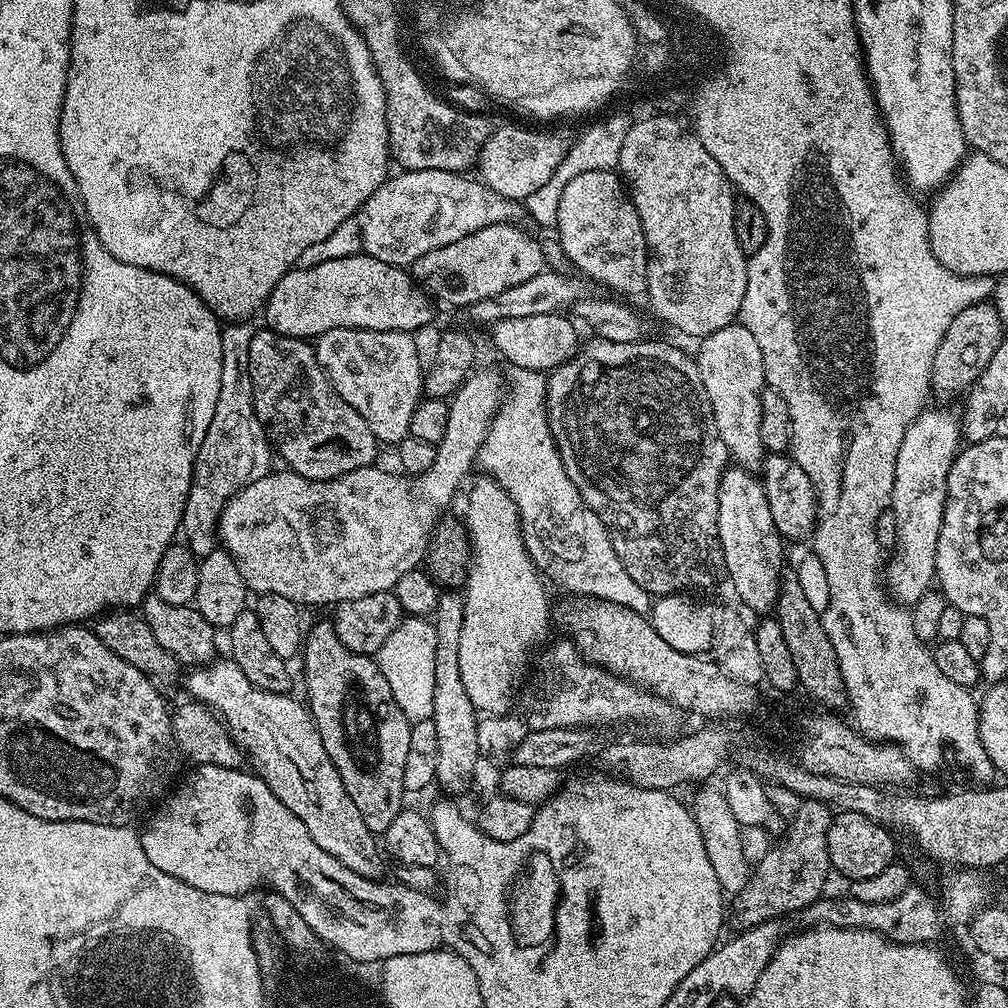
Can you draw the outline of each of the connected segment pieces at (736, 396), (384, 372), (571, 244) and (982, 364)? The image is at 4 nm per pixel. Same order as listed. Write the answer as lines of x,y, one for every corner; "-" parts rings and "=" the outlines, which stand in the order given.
739,322
714,330
714,334
703,337
699,344
700,349
694,352
694,359
702,374
702,386
706,386
706,398
710,398
710,410
714,410
714,422
718,425
718,434
722,434
722,442
726,442
728,455
739,467
759,469
766,455
762,442
762,394
766,387
762,350
754,334
=
335,328
334,330
326,330
326,334
315,337
314,347
318,362
322,366
326,378
334,386
334,390
338,390
338,394
342,398
346,398
346,402
350,402
350,406
354,406
354,410
358,410
358,414
362,414
362,418
366,418
366,426
370,426
370,430
375,434
381,445
391,444
391,446
396,446
410,435
413,431
412,419
416,416
416,407
419,406
420,400
422,401
424,396
424,374
426,371
418,362
418,349
414,346
414,338
411,334
404,330
387,332
386,330
366,330
365,328
=
588,170
586,174
578,174
578,178
574,178
562,192
555,231
560,232
560,248
568,255
569,262
577,268
577,273
585,272
590,279
613,288
616,291
613,293
624,298
643,297
647,293
648,243
644,237
642,222
638,218
638,210
628,194
623,179
615,171
=
985,302
978,306
964,306
962,314
951,314
949,324
942,328
942,342
932,363
931,391
940,396
956,396
967,393
972,383
986,370
994,350
1006,339
1006,325
998,314
996,305

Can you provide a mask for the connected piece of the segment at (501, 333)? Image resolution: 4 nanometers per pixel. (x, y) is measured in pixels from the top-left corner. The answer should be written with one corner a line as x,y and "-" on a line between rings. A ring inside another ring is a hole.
551,312
533,314
530,318
502,318
490,325
492,344
514,367
547,374
565,364
580,349
582,337
566,317
559,312

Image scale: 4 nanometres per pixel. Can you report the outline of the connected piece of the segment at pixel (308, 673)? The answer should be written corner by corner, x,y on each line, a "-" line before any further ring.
324,618
313,628
307,629
302,645
303,660
304,688
308,691
306,707
312,714
313,722
316,723
316,729
322,738
322,746
326,746
330,762
334,762
334,766
340,771
342,786
346,786
354,806
358,806
362,822
366,822
366,826
373,834
383,834
406,804
403,775
413,724
406,718
406,714
402,714
402,706
394,702
394,693
390,690
390,685
375,659
354,654
354,650
346,650
346,646
342,646
334,630
331,619

